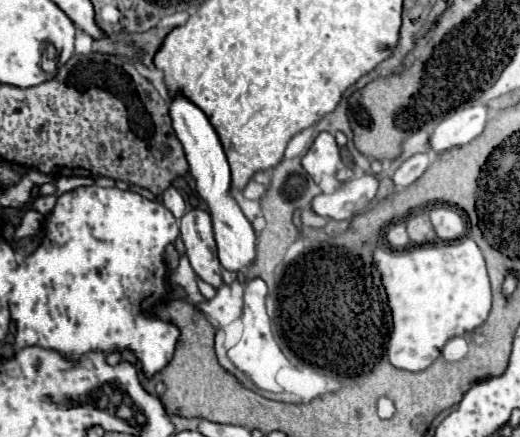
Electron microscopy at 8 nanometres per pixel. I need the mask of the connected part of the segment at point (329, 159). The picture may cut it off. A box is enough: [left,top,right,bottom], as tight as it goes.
[301,133,341,183]

